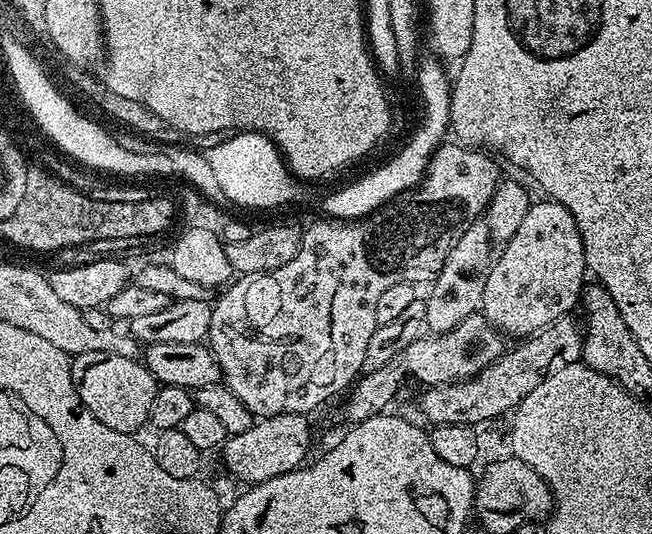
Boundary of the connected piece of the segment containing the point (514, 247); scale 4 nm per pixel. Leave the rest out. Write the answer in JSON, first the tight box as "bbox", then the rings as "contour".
{"bbox":[486,199,586,334],"contour":[[[537,199],[526,210],[526,218],[522,218],[522,226],[518,226],[518,230],[514,230],[514,238],[510,238],[501,248],[504,249],[502,249],[501,252],[499,249],[498,255],[492,261],[492,269],[488,275],[488,281],[486,282],[486,293],[496,299],[497,306],[500,307],[506,315],[513,316],[513,318],[520,323],[521,333],[527,334],[534,331],[535,328],[541,328],[543,324],[550,322],[550,318],[567,315],[573,311],[572,307],[574,307],[576,303],[577,305],[581,303],[582,293],[586,288],[586,281],[584,282],[584,252],[586,253],[586,243],[580,222],[571,207],[567,208],[566,205],[559,204],[556,200]]]}

